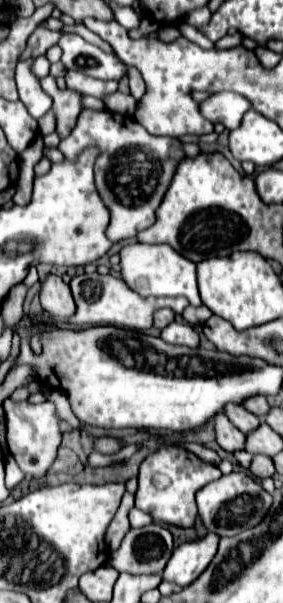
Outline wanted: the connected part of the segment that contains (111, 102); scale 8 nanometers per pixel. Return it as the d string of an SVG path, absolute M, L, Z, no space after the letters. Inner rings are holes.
M116 92L112 96L106 98L106 106L114 112L120 112L120 114L128 114L128 116L134 116L134 110L136 110L136 100L130 96L130 94L122 94L122 92Z

